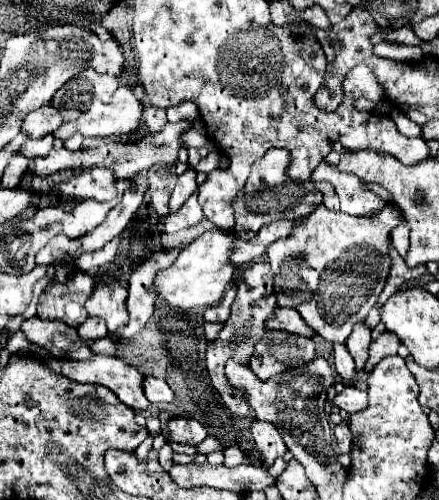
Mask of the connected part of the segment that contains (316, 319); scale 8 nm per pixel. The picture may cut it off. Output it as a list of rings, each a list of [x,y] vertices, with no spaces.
[[[323,204],[317,206],[303,224],[291,228],[287,238],[281,238],[267,248],[269,264],[275,272],[279,306],[295,306],[313,330],[325,334],[321,338],[343,344],[353,326],[367,318],[383,292],[391,268],[389,238],[399,222],[401,210],[393,204],[361,218],[333,212]]]

